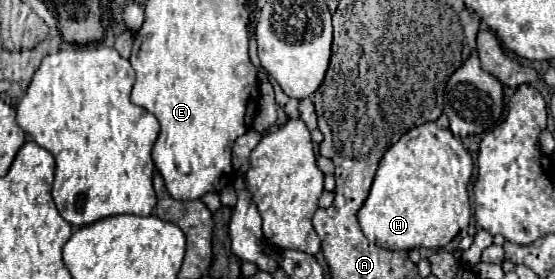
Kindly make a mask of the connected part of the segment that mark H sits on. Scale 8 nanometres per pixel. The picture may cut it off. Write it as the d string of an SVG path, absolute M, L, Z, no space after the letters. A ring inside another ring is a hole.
M424 123L400 137L384 157L380 159L372 189L362 209L358 211L358 221L364 235L380 247L388 249L418 249L418 247L446 247L454 237L465 232L468 235L470 222L470 195L468 185L474 165L462 141L452 135L450 129L440 129L436 123Z

